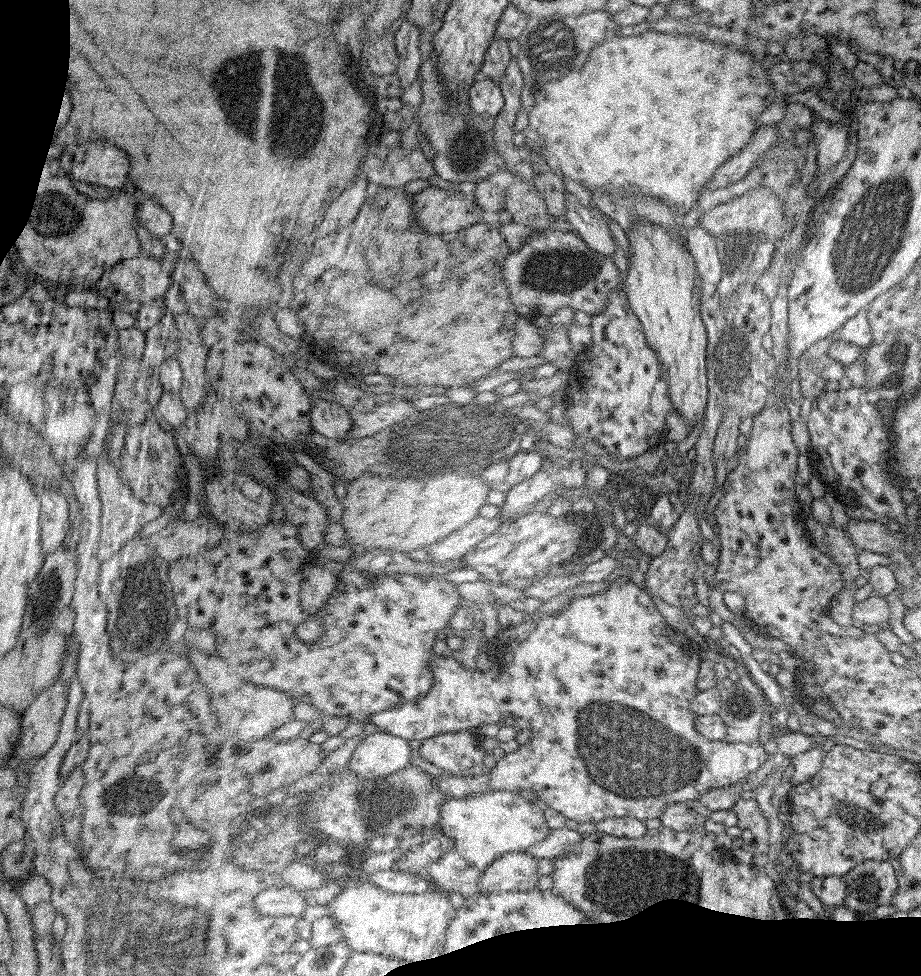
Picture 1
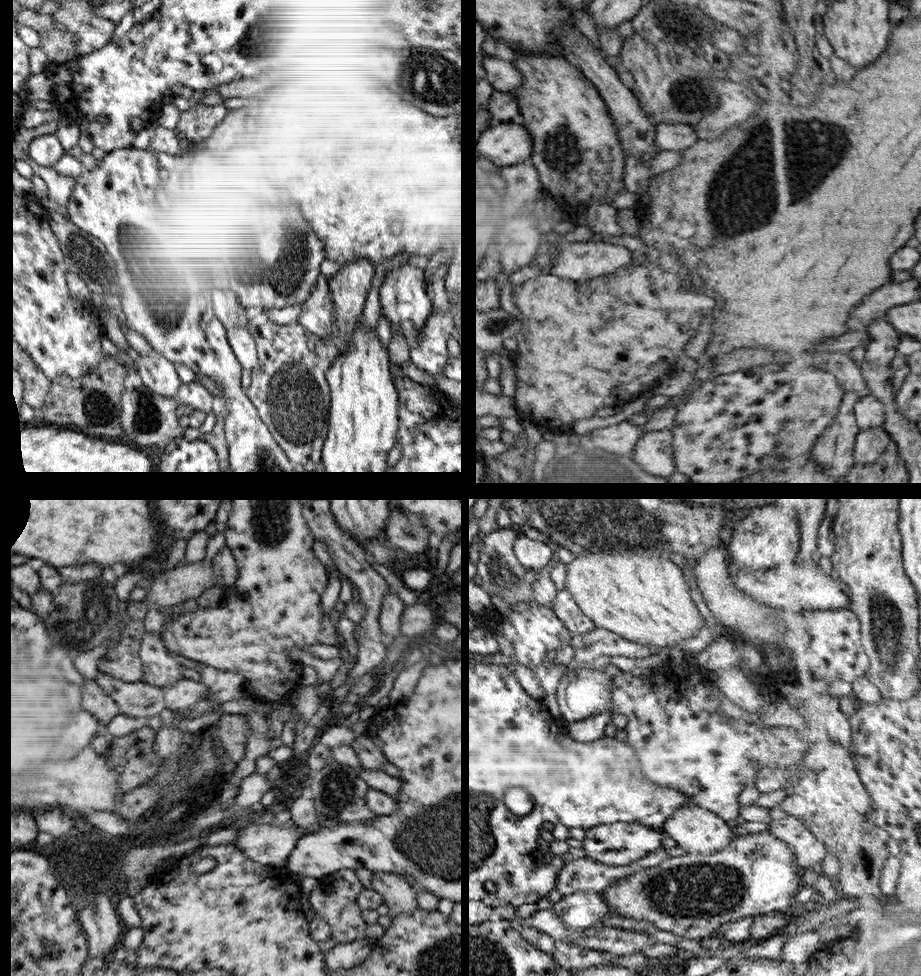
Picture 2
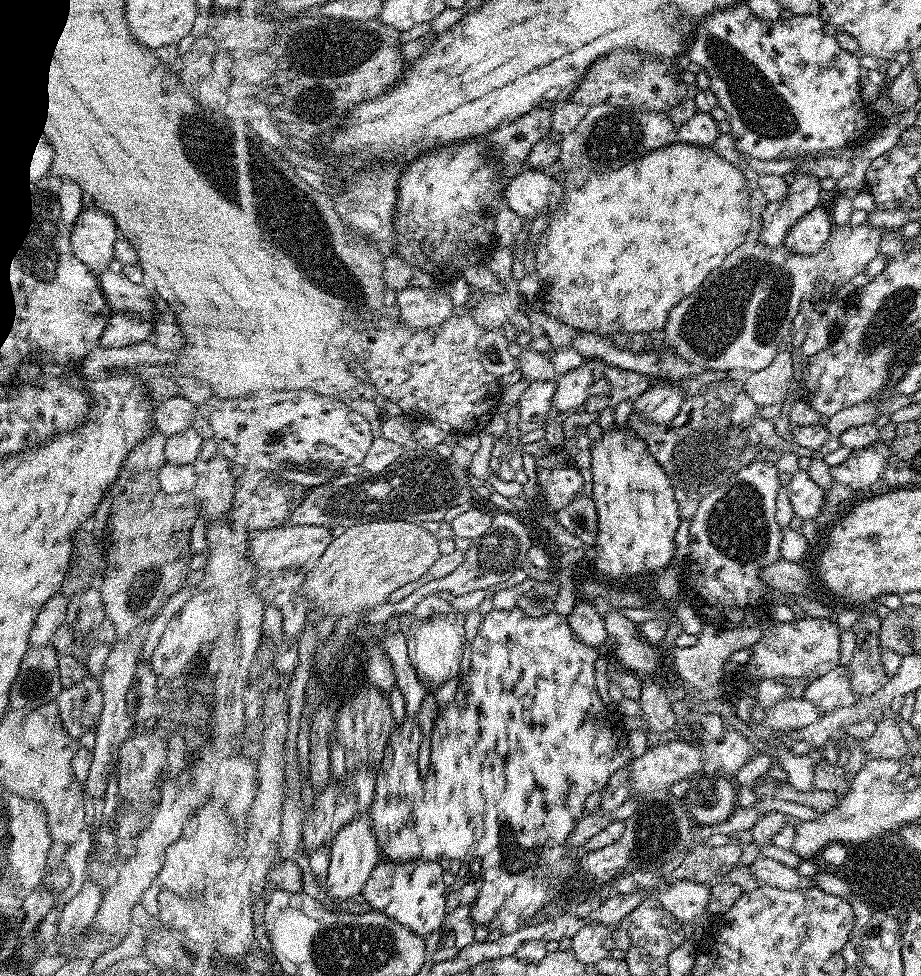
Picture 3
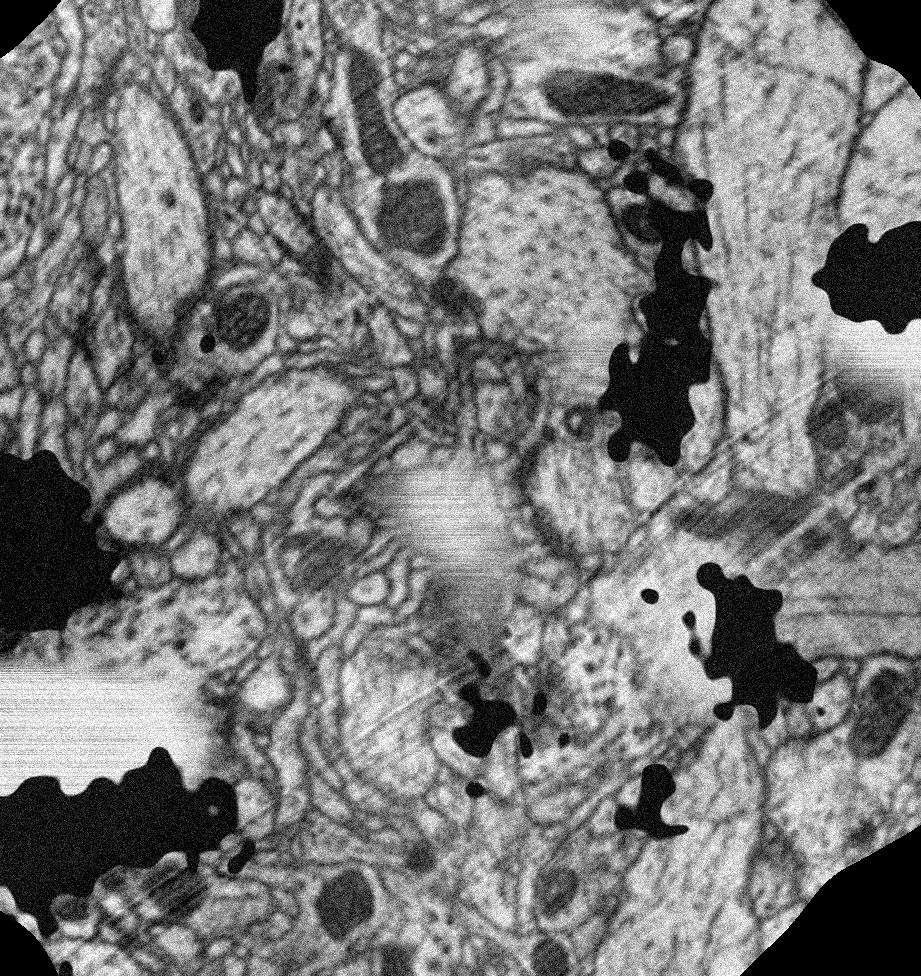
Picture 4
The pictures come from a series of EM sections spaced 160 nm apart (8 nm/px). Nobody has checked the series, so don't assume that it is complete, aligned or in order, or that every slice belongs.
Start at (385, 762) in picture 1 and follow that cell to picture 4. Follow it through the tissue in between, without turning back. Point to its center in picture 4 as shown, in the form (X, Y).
(252, 798)

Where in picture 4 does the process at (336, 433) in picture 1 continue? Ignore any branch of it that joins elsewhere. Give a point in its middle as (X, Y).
(520, 636)

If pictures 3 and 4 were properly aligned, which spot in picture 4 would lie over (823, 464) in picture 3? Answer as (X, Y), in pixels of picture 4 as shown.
(241, 208)

